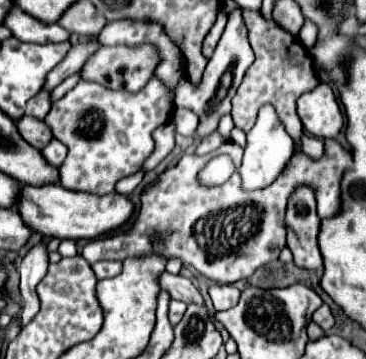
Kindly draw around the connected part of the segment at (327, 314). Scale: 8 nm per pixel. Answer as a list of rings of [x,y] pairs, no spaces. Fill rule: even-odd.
[[[323,304],[319,310],[315,310],[315,314],[313,314],[313,322],[319,324],[325,332],[327,332],[329,328],[333,328],[335,318],[333,318],[333,314],[331,314],[331,310],[329,310],[327,304]]]

